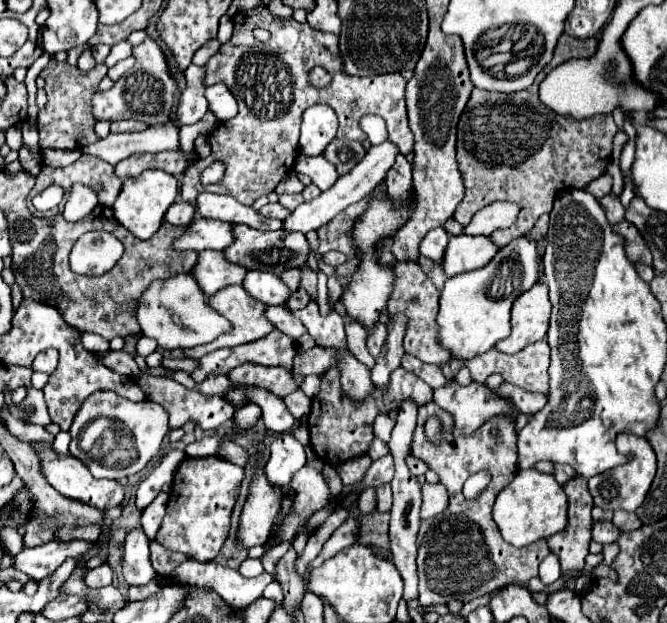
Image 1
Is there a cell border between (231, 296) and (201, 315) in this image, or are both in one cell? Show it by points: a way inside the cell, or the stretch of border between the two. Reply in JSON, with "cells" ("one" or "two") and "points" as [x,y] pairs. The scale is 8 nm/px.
{"cells":"two","points":[[183,350],[211,343],[216,340],[216,337],[226,334],[231,329],[231,323],[207,304],[207,298]]}

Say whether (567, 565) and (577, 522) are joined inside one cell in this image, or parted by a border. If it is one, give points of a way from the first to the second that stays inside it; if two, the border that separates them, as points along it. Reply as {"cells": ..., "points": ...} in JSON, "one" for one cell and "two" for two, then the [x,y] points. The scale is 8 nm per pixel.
{"cells":"one","points":[[572,555],[571,533]]}

